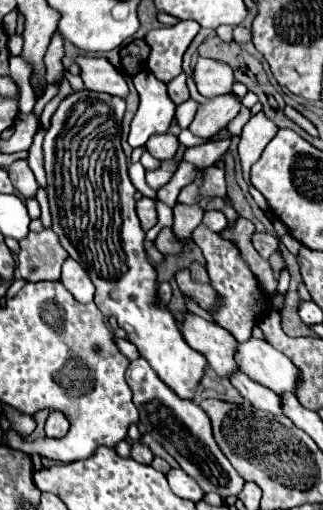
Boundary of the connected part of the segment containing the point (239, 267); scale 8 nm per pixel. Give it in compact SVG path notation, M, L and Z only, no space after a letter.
M199 224L193 230L193 242L203 250L211 286L221 300L215 310L209 310L213 322L225 328L227 332L231 332L237 338L237 342L249 340L253 326L261 322L261 318L265 318L269 312L269 300L267 300L267 294L261 290L257 276L251 272L249 264L241 258L233 242L221 238L217 232L209 230L205 224Z

